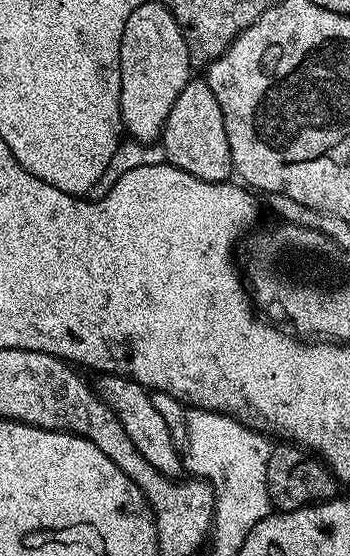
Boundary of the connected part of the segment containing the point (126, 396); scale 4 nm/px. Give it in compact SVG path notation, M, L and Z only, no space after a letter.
M102 373L97 376L97 379L98 398L106 402L108 409L112 409L112 413L120 421L120 425L124 425L124 433L132 437L140 457L144 457L144 461L148 461L148 465L152 465L152 469L156 469L162 475L181 476L184 471L183 456L172 441L172 433L168 433L168 424L164 422L164 417L160 417L156 405L152 405L151 392L136 381L126 379L122 375Z

